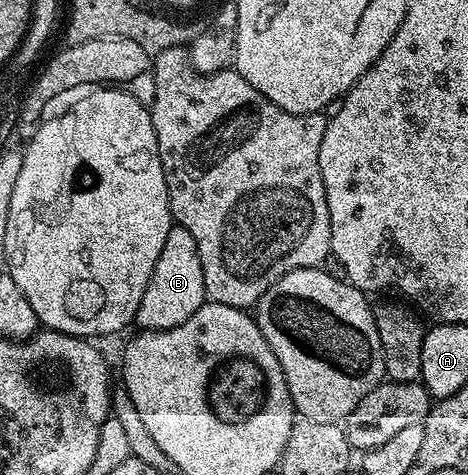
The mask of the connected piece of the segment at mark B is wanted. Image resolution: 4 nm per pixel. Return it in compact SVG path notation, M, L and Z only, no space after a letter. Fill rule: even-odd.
M178 223L172 224L169 236L165 239L165 247L161 247L161 256L157 258L157 267L153 267L153 275L149 279L149 287L145 287L145 295L141 295L139 309L135 312L134 324L143 331L156 329L172 329L193 311L205 304L205 275L201 271L201 255L197 251L197 239L185 231Z

